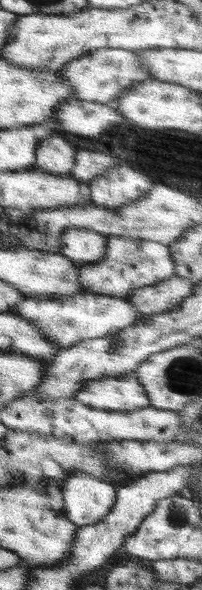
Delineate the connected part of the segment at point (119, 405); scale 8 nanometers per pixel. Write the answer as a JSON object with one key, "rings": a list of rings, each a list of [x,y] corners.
{"rings":[[[135,373],[85,381],[83,389],[73,398],[105,411],[125,412],[150,406],[149,396]]]}

